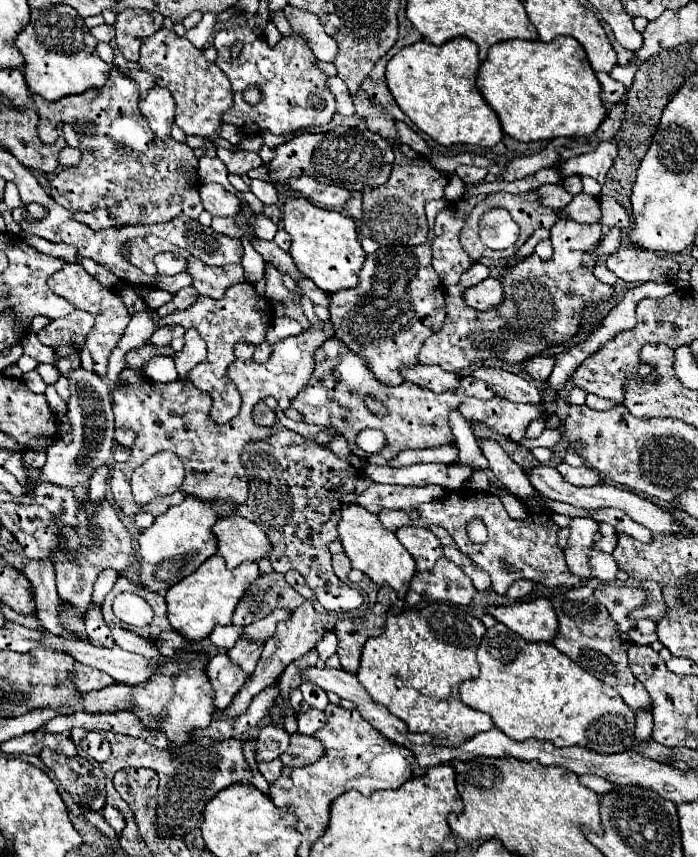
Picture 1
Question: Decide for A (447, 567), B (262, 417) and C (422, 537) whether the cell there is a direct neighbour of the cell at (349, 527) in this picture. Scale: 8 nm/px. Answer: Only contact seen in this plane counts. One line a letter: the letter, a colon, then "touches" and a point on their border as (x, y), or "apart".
A: touches (409, 584)
B: apart
C: touches (406, 550)

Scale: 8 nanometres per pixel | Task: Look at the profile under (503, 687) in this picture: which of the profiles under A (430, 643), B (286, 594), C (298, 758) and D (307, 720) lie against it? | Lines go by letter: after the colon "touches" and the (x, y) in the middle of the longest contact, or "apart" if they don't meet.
A: touches (473, 679)
B: apart
C: apart
D: apart

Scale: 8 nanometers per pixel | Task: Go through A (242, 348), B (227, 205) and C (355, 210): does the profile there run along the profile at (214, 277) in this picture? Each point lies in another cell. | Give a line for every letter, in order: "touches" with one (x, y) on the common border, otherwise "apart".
A: apart
B: apart
C: apart

